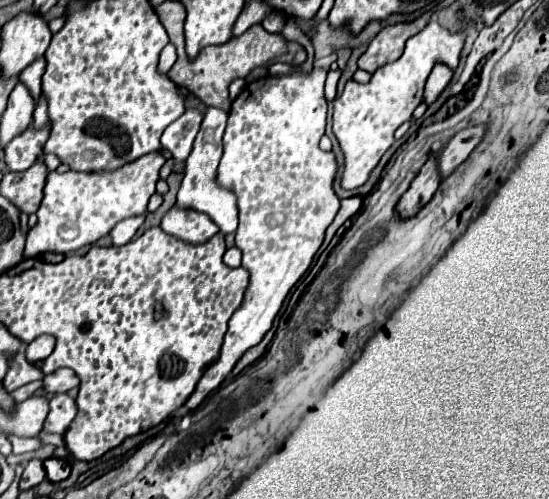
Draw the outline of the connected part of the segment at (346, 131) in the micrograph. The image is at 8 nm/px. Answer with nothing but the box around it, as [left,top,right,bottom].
[332,16,464,190]

